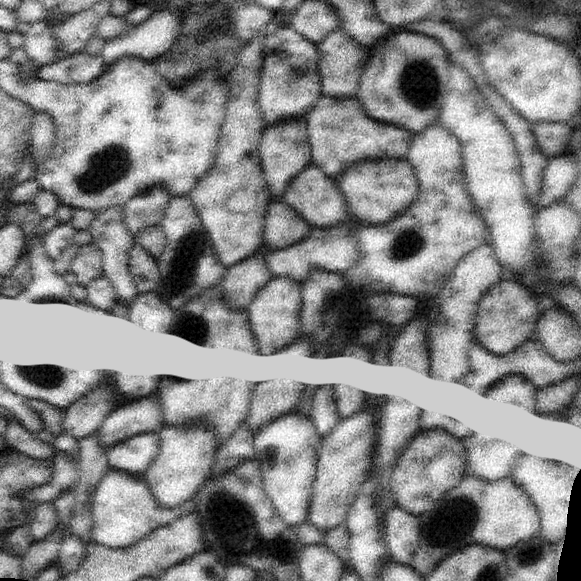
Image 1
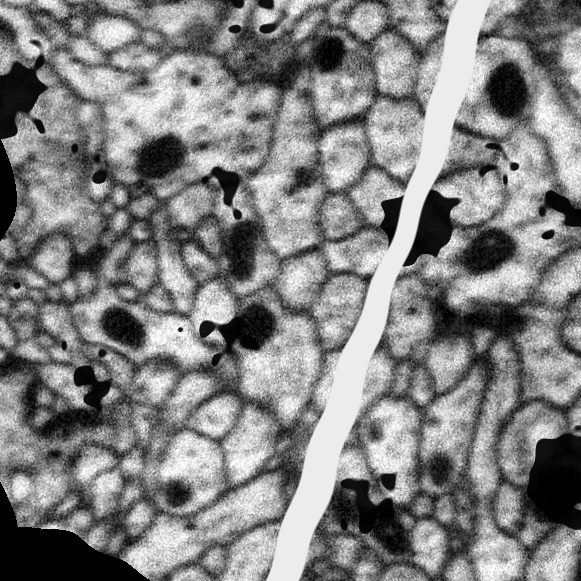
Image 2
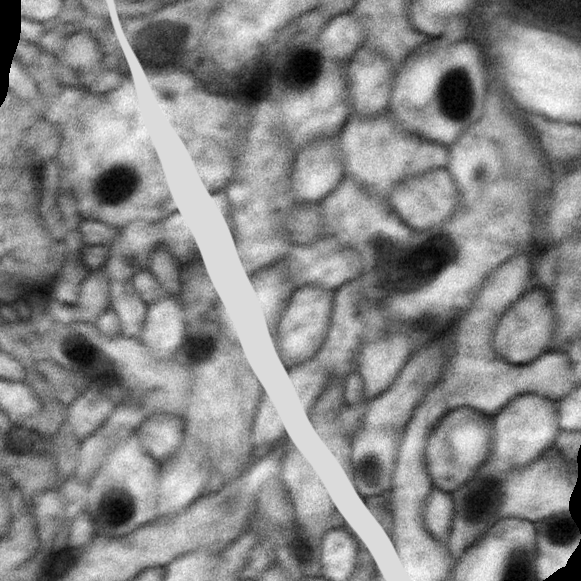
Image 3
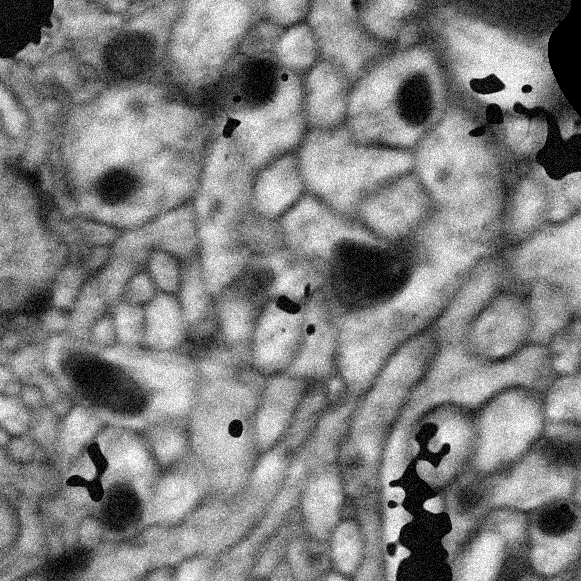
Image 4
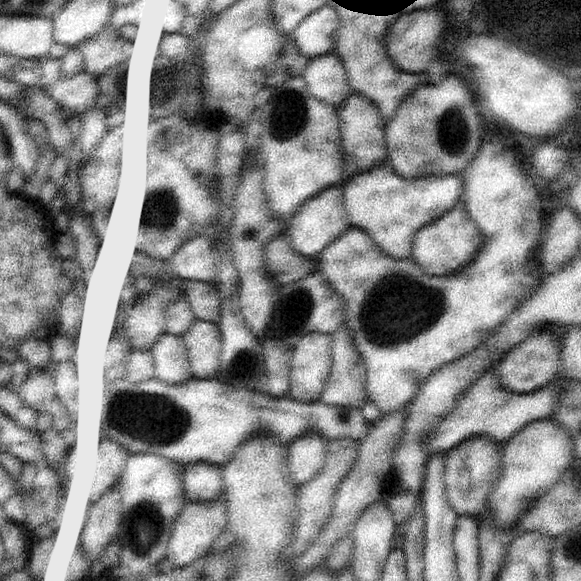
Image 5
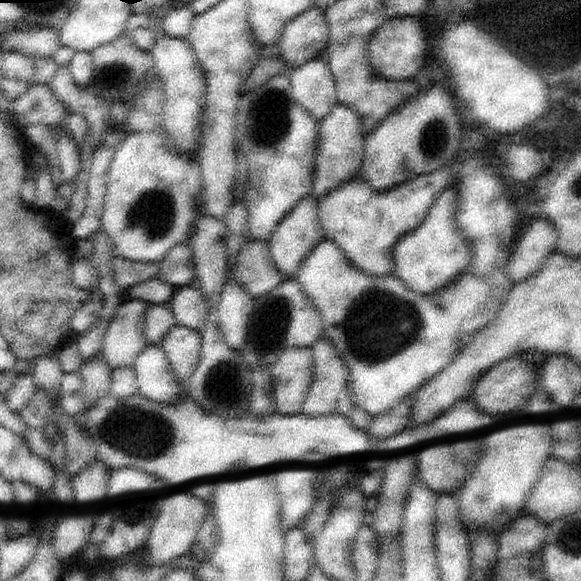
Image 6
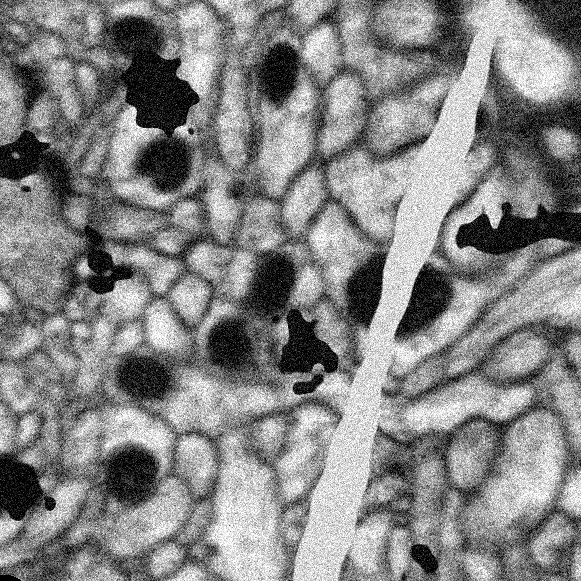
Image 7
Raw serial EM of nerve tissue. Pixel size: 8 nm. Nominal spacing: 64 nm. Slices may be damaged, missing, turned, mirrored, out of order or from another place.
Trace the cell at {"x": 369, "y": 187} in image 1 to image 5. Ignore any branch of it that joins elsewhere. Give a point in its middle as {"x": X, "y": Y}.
{"x": 443, "y": 247}

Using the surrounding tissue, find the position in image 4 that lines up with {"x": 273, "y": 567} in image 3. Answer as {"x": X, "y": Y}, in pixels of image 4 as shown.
{"x": 283, "y": 562}

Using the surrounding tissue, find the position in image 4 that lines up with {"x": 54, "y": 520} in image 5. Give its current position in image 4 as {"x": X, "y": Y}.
{"x": 42, "y": 494}

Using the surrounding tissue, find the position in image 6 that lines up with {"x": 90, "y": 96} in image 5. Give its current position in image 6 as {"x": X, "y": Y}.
{"x": 100, "y": 102}

